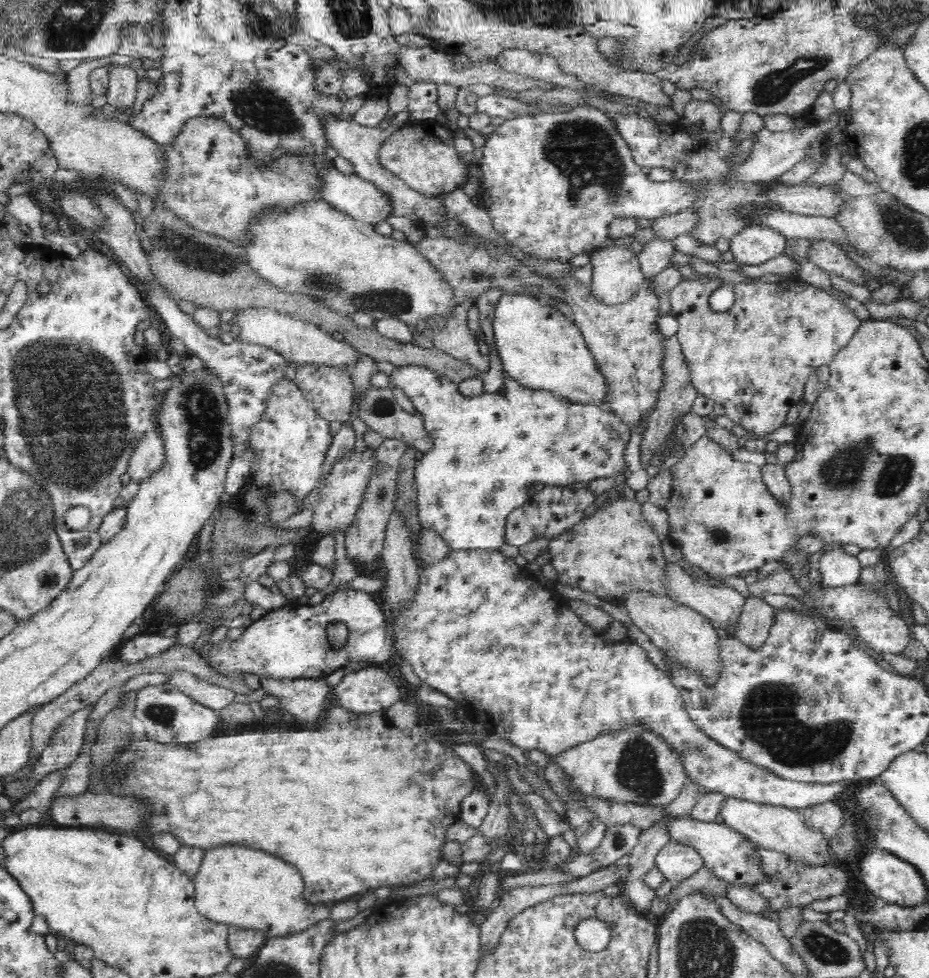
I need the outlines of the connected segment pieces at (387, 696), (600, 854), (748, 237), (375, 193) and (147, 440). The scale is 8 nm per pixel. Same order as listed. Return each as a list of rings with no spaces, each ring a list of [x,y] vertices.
[[[378,665],[344,675],[332,691],[340,705],[357,713],[386,711],[406,695],[402,682]]]
[[[616,823],[607,826],[601,843],[592,852],[574,856],[574,859],[560,866],[574,878],[580,878],[595,870],[618,862],[622,856],[631,852],[639,842],[642,829],[634,823]]]
[[[752,225],[730,240],[734,261],[744,265],[758,265],[777,258],[786,250],[786,237],[766,225]]]
[[[330,166],[322,174],[325,186],[322,188],[324,200],[328,201],[336,210],[346,213],[352,220],[375,225],[378,222],[388,221],[388,218],[394,214],[390,195],[380,190],[373,182],[360,178],[355,173],[344,174],[336,167]]]
[[[157,429],[143,431],[136,443],[134,454],[130,455],[127,473],[137,483],[150,477],[162,466],[163,442]]]

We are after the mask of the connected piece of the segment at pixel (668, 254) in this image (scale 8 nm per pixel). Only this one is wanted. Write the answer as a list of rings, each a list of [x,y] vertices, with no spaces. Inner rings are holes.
[[[660,239],[650,240],[648,244],[643,244],[642,250],[638,252],[638,263],[640,270],[647,278],[653,278],[661,273],[664,268],[673,266],[672,256],[674,255],[674,244],[672,241]]]

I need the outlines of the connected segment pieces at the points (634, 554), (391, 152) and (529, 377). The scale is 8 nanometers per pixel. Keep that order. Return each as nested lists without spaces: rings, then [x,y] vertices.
[[[624,496],[606,504],[592,516],[584,518],[570,530],[562,532],[558,537],[549,540],[547,551],[552,556],[551,565],[555,570],[555,581],[578,588],[596,595],[608,603],[624,604],[625,599],[633,593],[647,593],[654,597],[669,597],[669,578],[666,573],[666,558],[662,549],[662,541],[654,534],[650,524],[644,519],[642,506],[637,501],[628,500]]]
[[[436,120],[415,122],[394,132],[378,149],[378,162],[410,188],[430,197],[447,195],[458,187],[466,188],[469,171],[454,147],[454,135],[448,126]]]
[[[504,292],[494,310],[493,332],[503,370],[518,384],[532,390],[550,391],[572,402],[599,407],[605,405],[605,399],[609,398],[610,394],[606,375],[602,373],[601,366],[598,365],[592,351],[586,345],[582,329],[556,308],[548,304],[543,305],[530,294]]]

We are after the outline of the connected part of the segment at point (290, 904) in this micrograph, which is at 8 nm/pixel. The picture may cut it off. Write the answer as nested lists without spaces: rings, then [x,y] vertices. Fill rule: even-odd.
[[[224,843],[205,850],[194,876],[198,911],[214,922],[262,930],[269,938],[297,934],[329,918],[328,906],[312,906],[303,897],[303,878],[290,864],[264,850]]]

